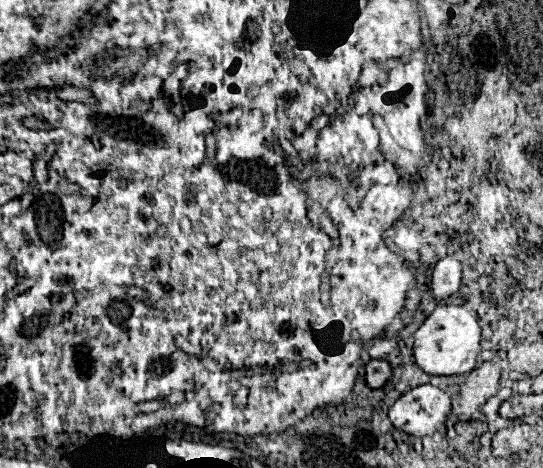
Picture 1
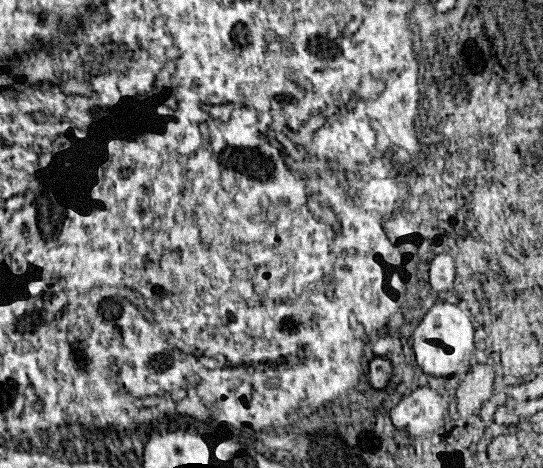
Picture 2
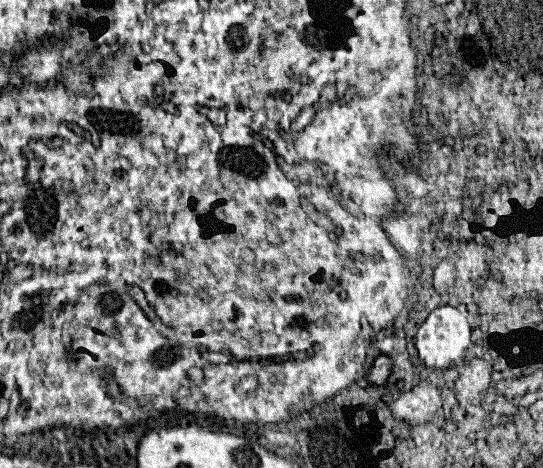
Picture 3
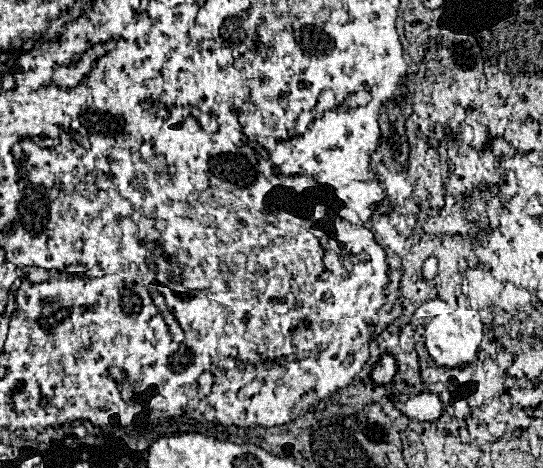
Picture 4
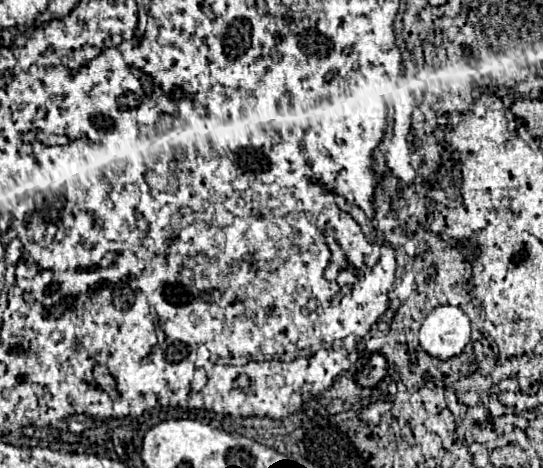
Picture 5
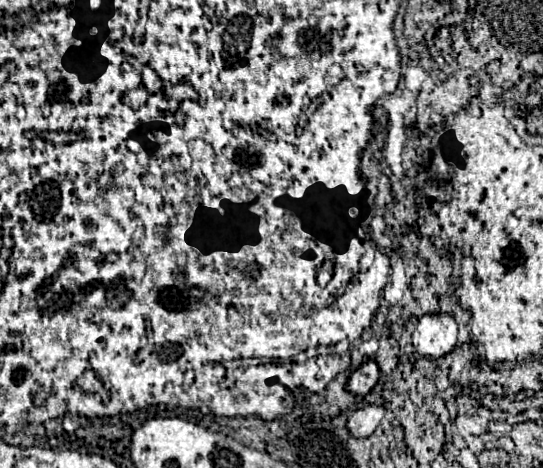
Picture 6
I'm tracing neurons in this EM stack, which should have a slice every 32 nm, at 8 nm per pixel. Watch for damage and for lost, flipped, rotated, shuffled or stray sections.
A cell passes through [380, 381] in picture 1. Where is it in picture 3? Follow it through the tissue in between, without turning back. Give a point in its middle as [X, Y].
[382, 367]

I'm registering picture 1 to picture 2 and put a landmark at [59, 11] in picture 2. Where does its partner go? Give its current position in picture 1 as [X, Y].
[55, 15]

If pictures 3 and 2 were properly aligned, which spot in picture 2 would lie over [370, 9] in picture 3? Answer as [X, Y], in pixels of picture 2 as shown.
[371, 23]

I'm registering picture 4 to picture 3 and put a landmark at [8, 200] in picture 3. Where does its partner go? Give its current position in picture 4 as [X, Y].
[0, 200]

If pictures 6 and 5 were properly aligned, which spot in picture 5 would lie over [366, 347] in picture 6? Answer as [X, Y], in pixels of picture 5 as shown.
[372, 341]

